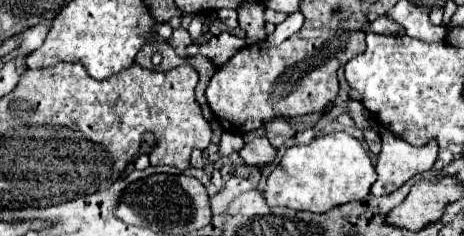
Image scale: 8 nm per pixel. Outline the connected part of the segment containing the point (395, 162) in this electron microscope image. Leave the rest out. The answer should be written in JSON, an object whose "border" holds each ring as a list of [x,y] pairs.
{"border":[[[382,131],[380,137],[382,137],[382,151],[376,163],[378,179],[370,189],[374,197],[388,195],[400,189],[414,175],[430,171],[438,157],[436,141],[430,141],[424,147],[412,147],[410,143],[392,135],[390,131]]]}

